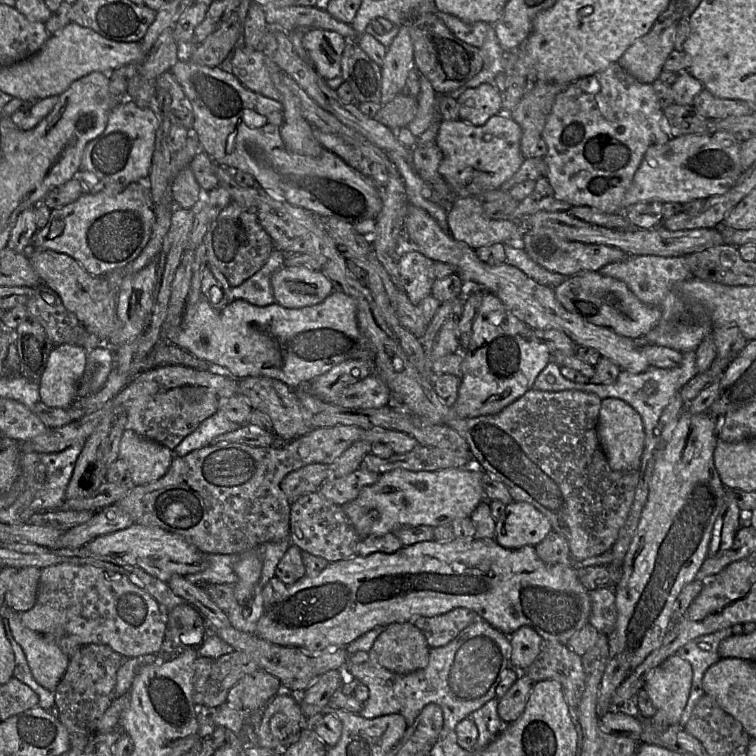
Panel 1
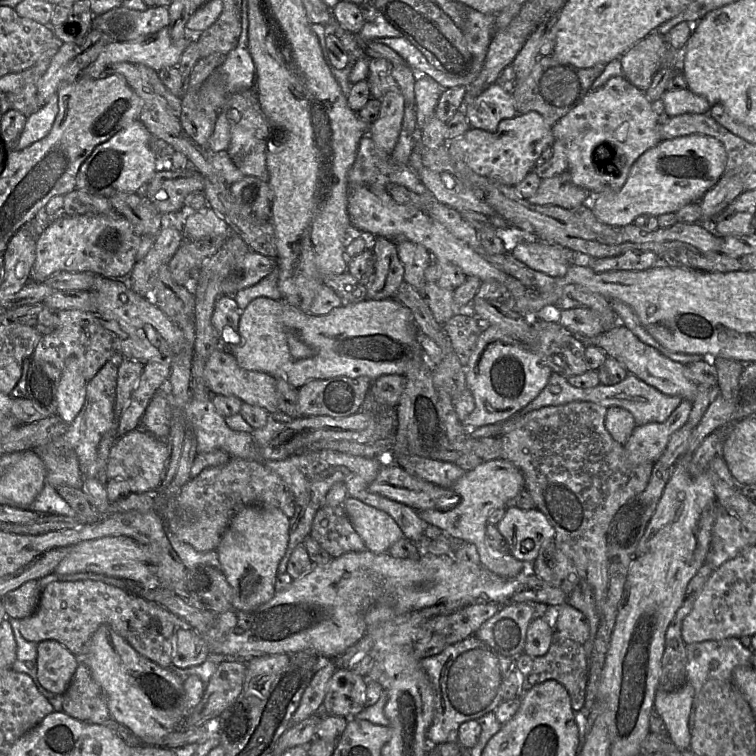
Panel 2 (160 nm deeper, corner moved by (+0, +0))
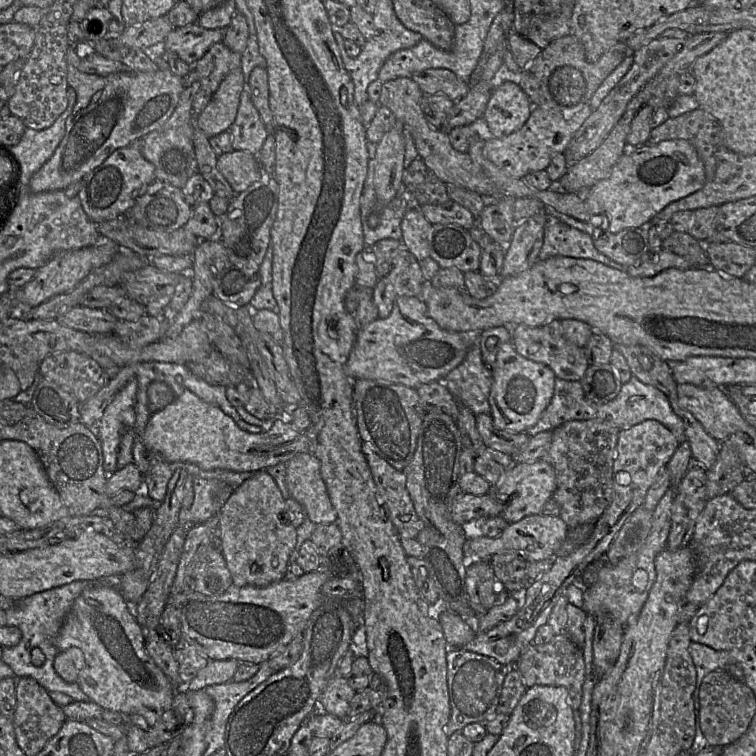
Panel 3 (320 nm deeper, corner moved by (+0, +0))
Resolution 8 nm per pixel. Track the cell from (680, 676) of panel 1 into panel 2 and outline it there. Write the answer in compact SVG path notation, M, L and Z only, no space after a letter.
M689 681L677 691L667 692L659 688L655 694L654 712L663 719L669 737L680 750L690 748L689 716L693 695Z

